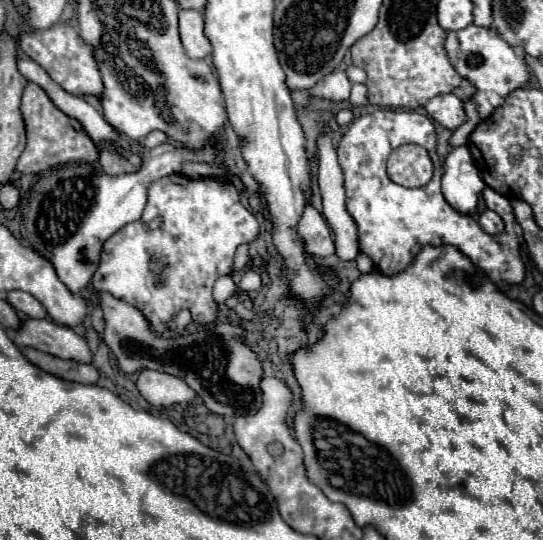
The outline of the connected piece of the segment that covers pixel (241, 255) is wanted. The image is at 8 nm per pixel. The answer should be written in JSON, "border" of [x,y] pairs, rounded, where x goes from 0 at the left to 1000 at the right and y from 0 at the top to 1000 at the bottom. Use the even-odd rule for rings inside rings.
{"border":[[[444,454],[444,457],[436,461],[436,469],[433,469],[433,483],[429,483],[429,502],[425,502],[425,509],[436,509],[440,502],[448,502],[459,483],[462,483],[462,476],[459,476],[459,454]]]}

